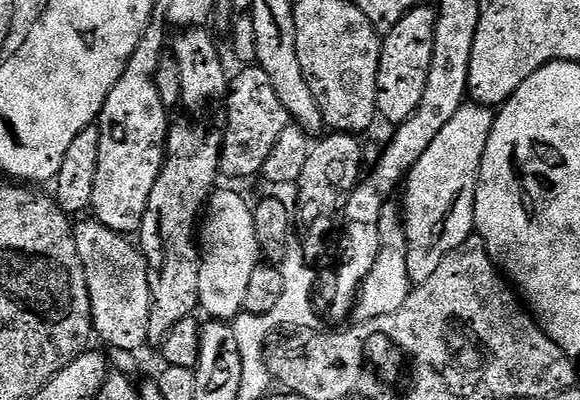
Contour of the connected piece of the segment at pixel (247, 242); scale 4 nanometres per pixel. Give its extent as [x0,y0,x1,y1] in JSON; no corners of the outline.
[198,187,262,322]

